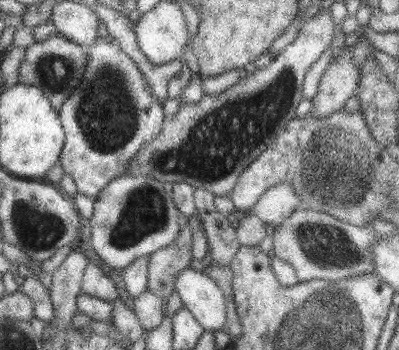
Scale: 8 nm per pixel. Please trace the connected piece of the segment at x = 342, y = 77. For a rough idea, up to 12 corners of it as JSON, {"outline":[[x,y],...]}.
{"outline":[[349,49],[320,78],[310,114],[343,108],[358,91],[360,69]]}

